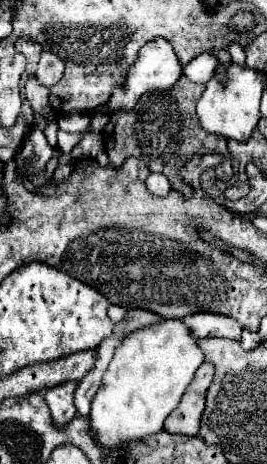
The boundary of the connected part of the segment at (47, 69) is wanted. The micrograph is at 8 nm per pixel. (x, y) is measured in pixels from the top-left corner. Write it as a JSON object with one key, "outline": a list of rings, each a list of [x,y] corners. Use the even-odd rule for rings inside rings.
{"outline":[[[41,52],[41,60],[39,60],[39,66],[37,66],[37,72],[35,72],[35,76],[37,76],[37,80],[43,84],[43,86],[53,86],[53,84],[57,84],[59,80],[61,80],[61,76],[63,76],[63,72],[65,72],[65,62],[59,58],[59,56],[55,56],[53,52]]]}

